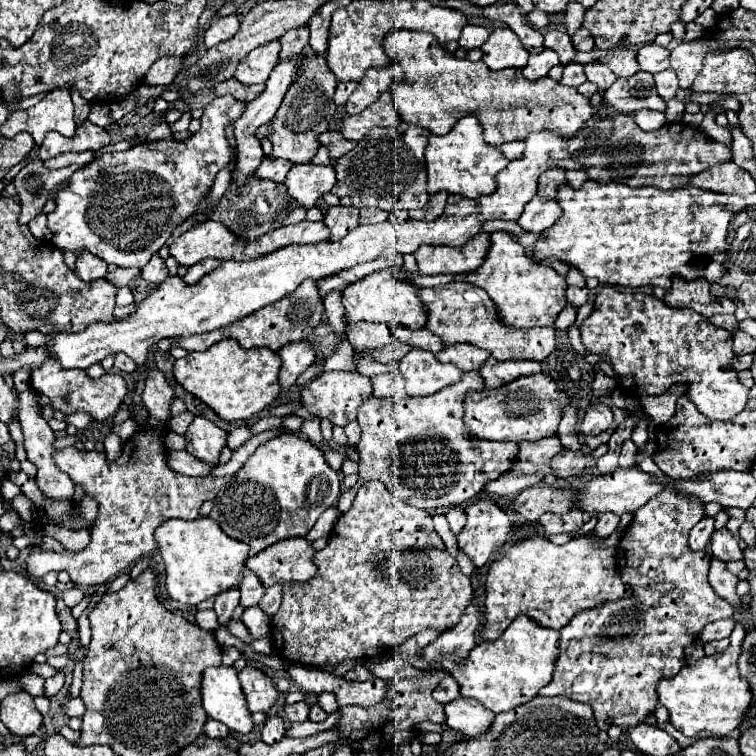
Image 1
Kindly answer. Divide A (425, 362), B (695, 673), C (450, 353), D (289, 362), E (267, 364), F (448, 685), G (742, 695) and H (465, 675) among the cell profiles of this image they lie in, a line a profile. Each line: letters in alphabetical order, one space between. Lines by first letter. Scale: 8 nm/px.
A
B G
C
D
E
F
H

